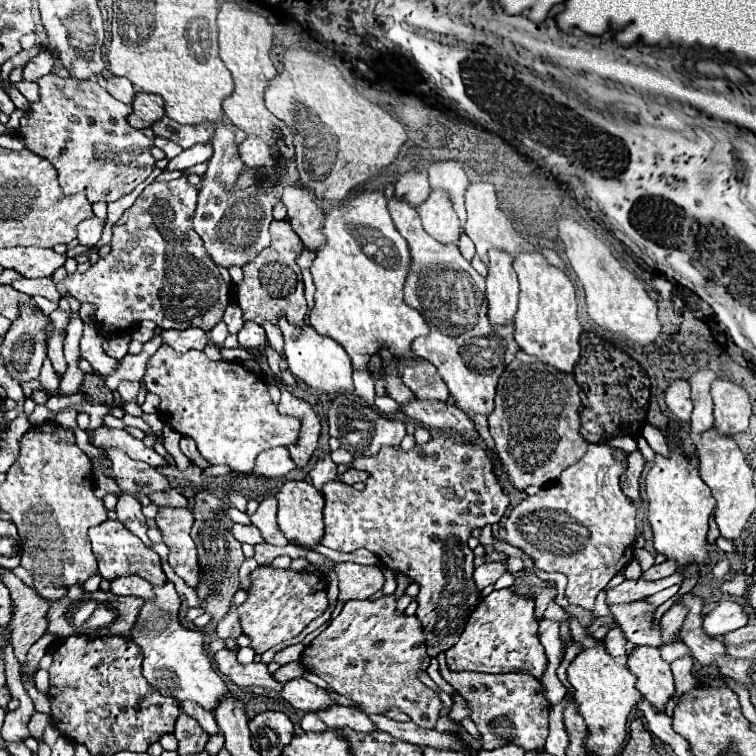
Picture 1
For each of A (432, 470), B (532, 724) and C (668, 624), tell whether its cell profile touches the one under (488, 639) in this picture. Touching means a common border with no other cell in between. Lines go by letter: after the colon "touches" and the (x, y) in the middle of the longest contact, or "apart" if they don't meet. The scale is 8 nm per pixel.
A: touches (464, 627)
B: touches (487, 672)
C: apart

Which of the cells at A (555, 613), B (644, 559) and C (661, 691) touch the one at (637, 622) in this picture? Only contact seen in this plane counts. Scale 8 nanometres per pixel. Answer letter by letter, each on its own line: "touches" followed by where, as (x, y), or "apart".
A: apart
B: apart
C: touches (646, 645)

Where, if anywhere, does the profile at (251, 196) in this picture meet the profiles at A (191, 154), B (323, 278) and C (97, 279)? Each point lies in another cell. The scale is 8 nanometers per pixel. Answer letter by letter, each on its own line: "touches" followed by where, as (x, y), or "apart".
A: touches (212, 151)
B: apart
C: touches (198, 233)

